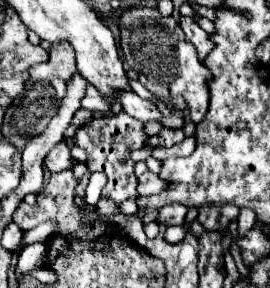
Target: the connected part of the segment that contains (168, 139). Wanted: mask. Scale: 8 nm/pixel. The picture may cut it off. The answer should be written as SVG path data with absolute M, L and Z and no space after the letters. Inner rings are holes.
M163 128L157 136L149 138L149 146L165 146L165 148L169 148L169 146L181 142L183 138L185 138L183 130L167 130L167 128Z

